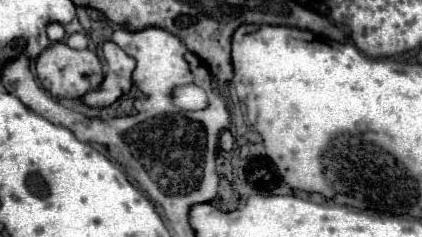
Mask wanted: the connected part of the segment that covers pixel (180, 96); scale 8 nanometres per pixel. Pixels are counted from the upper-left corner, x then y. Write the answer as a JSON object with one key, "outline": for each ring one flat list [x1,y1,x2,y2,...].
{"outline":[[194,84,176,86,170,96,172,96,174,106,178,106,182,110,202,110,202,108,206,108,206,92,200,86,194,86]]}

